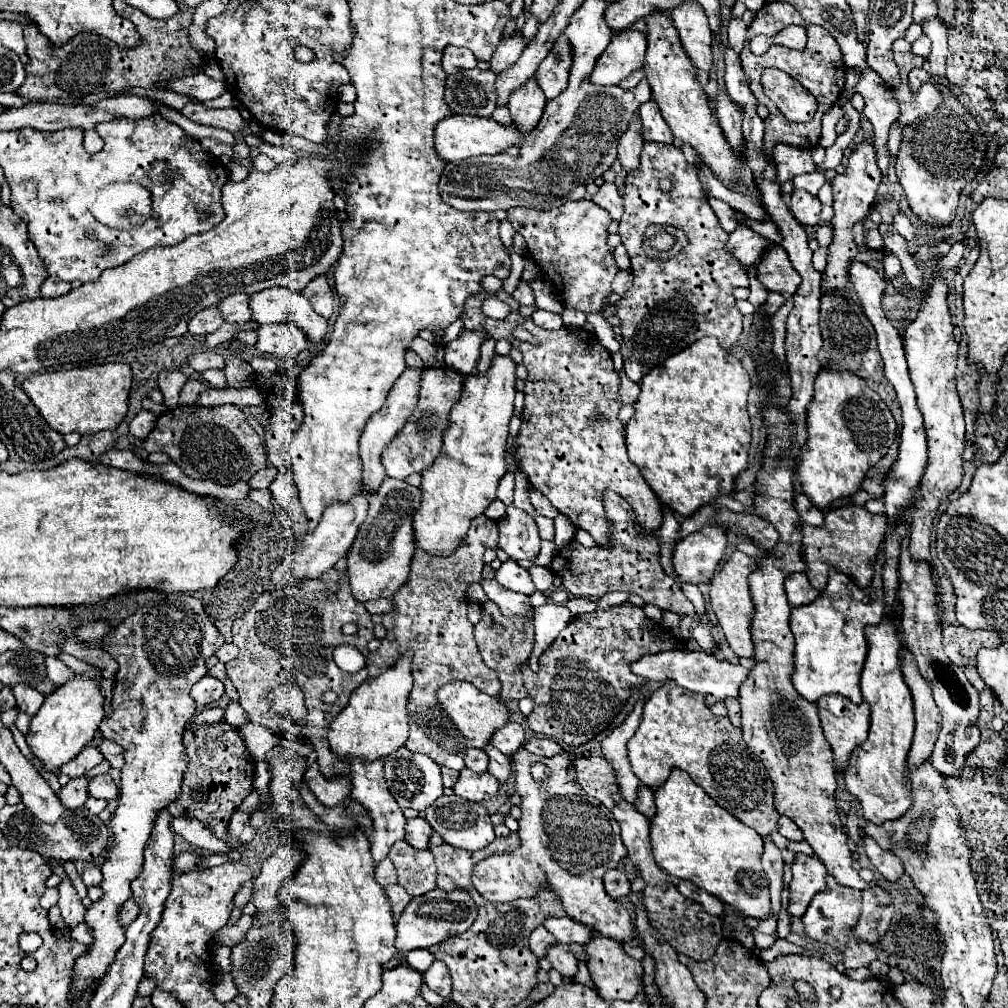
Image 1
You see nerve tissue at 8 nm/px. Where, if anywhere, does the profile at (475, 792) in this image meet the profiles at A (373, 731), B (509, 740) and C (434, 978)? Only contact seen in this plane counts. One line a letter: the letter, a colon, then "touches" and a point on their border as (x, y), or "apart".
A: apart
B: apart
C: apart

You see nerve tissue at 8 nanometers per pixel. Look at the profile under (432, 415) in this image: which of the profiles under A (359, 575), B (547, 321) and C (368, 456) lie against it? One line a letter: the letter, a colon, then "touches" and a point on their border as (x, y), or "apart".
A: touches (395, 478)
B: apart
C: touches (404, 423)

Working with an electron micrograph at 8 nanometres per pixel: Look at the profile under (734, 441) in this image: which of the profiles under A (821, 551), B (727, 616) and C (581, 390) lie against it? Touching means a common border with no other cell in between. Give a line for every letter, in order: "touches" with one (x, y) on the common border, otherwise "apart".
A: apart
B: apart
C: touches (637, 466)

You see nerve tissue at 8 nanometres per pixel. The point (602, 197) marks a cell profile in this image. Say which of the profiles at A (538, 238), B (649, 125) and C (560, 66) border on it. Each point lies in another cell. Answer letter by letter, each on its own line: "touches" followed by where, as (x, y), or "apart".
A: touches (601, 206)
B: apart
C: apart

